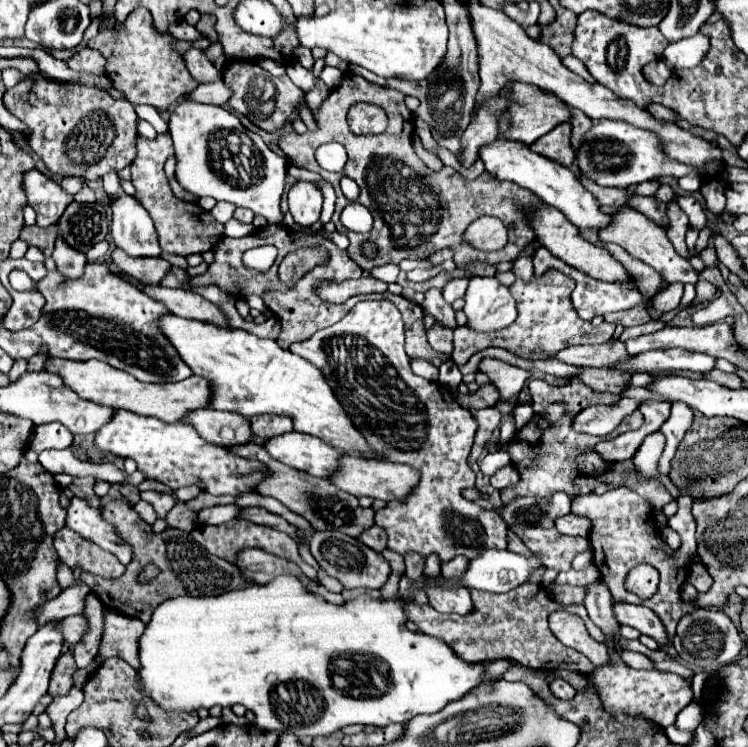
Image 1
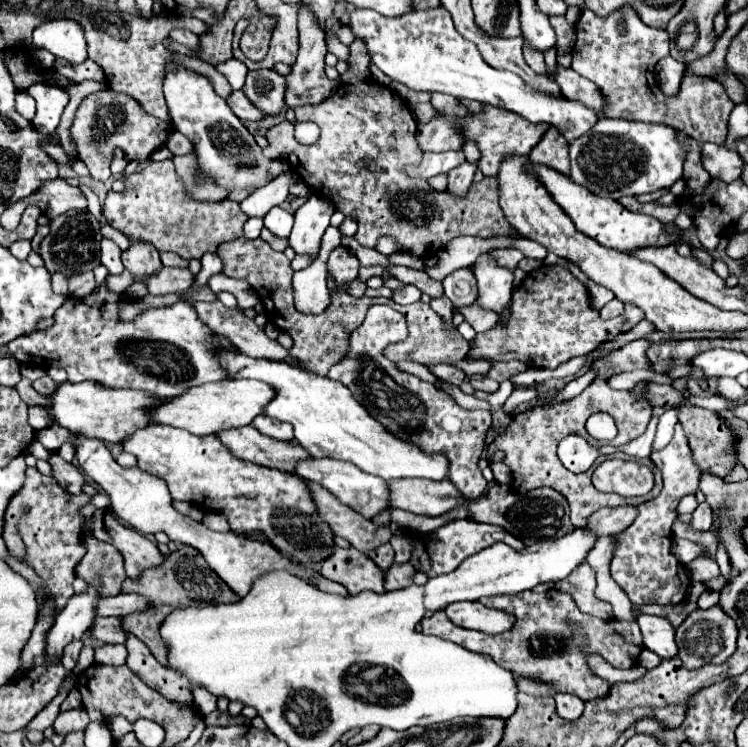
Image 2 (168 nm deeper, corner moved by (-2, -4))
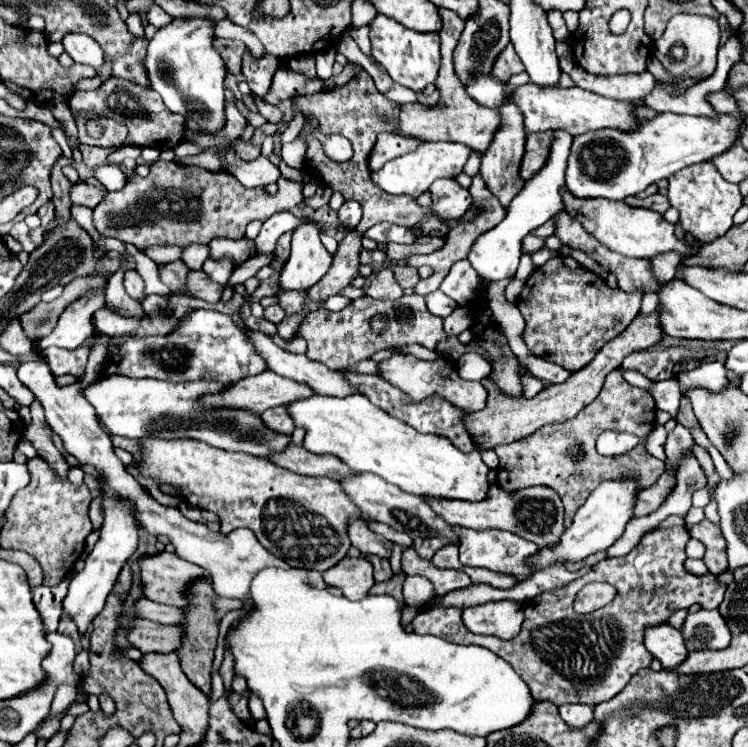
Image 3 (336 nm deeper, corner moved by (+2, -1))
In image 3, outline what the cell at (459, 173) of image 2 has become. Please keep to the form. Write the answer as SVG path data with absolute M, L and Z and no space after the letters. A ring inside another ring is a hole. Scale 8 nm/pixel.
M436 179L430 187L432 193L432 211L440 219L458 219L472 205L468 189L460 187L456 179Z

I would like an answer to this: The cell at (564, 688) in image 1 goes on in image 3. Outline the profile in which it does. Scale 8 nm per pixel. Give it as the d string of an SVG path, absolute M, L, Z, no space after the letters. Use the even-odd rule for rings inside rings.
M568 703L560 707L560 717L570 725L570 727L584 727L592 721L592 711L594 707L588 705L576 705L576 703Z

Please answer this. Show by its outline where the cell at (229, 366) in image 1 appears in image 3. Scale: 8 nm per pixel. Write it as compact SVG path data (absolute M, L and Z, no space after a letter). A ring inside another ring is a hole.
M312 395L308 399L284 405L296 427L306 431L304 447L312 453L330 453L344 461L352 471L370 471L380 475L406 493L420 497L444 497L480 501L490 487L488 467L478 451L460 453L446 437L424 435L400 419L374 407L364 395L336 399L330 395Z

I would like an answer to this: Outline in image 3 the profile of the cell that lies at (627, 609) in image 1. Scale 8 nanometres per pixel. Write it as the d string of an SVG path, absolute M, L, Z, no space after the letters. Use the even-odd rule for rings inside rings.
M662 623L660 627L646 627L644 645L650 655L658 659L666 669L680 665L688 655L680 631L668 623Z

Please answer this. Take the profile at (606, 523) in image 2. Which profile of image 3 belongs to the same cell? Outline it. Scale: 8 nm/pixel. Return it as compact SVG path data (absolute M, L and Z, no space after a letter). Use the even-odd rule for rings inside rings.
M664 473L656 485L648 487L648 489L642 489L636 497L636 505L634 505L634 513L632 517L644 517L652 511L656 511L660 507L660 503L668 497L668 493L672 491L672 485L674 485L674 479Z

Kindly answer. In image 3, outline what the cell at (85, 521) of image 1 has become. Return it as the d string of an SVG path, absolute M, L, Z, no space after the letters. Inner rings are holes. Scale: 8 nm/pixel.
M168 551L156 555L142 555L138 563L140 563L140 581L144 597L164 605L186 607L188 601L182 595L184 587L192 579L204 575L204 569Z

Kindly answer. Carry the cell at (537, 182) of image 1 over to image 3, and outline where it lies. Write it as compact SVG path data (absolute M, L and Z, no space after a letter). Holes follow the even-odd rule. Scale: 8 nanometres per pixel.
M562 187L560 195L564 199L566 213L580 221L582 227L600 243L604 243L608 249L626 255L626 257L644 257L652 259L666 251L678 251L684 257L690 255L690 245L682 243L674 235L674 225L668 223L660 213L640 207L630 207L626 203L612 203L610 199L576 199L574 195L568 195L568 189Z

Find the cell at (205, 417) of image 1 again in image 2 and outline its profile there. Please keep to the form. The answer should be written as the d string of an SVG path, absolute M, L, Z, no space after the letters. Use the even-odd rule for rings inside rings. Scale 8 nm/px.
M254 426L232 428L220 432L218 438L224 442L224 446L232 450L234 456L260 466L276 468L280 472L294 472L300 460L310 458L310 454L302 446L268 438L260 434Z

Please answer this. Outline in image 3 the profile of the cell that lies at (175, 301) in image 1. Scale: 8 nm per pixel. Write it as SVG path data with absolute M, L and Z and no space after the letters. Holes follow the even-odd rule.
M232 315L232 319L234 319L234 323L236 323L238 327L244 327L248 339L250 339L252 345L256 347L256 353L266 361L266 365L268 365L270 371L274 371L274 373L278 373L278 375L282 375L282 377L290 377L290 379L294 379L294 381L298 381L298 383L308 385L308 387L314 387L314 391L320 393L320 395L346 397L346 395L350 395L350 393L356 393L356 389L352 389L352 387L344 381L344 377L340 375L340 371L330 371L328 367L324 367L322 363L316 363L316 361L308 359L306 355L296 355L296 353L290 353L290 351L284 351L284 349L280 349L268 335L264 335L262 331L248 329L248 327L244 325L244 321L242 321L238 315Z

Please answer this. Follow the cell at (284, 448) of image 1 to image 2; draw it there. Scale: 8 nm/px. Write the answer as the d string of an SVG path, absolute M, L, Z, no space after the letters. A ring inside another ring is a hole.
M310 458L300 462L300 466L296 466L296 474L316 482L320 486L324 486L326 490L330 490L340 502L344 502L346 506L350 506L352 510L356 510L358 514L362 514L364 518L372 520L376 518L382 510L390 508L390 488L388 482L384 482L378 476L366 474L360 468L352 466L350 462L340 462L340 460L332 460L332 458Z

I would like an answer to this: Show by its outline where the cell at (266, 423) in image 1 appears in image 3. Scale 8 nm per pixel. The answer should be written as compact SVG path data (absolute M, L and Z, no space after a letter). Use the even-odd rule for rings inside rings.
M274 407L274 409L264 411L262 421L270 431L280 433L280 435L290 435L294 431L294 423L284 407Z

